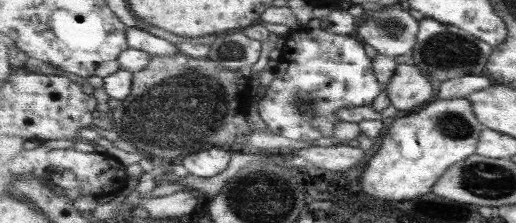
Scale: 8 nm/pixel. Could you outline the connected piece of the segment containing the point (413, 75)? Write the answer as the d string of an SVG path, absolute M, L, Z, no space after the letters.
M400 64L387 84L387 96L396 110L414 110L434 96L427 74L417 66Z

